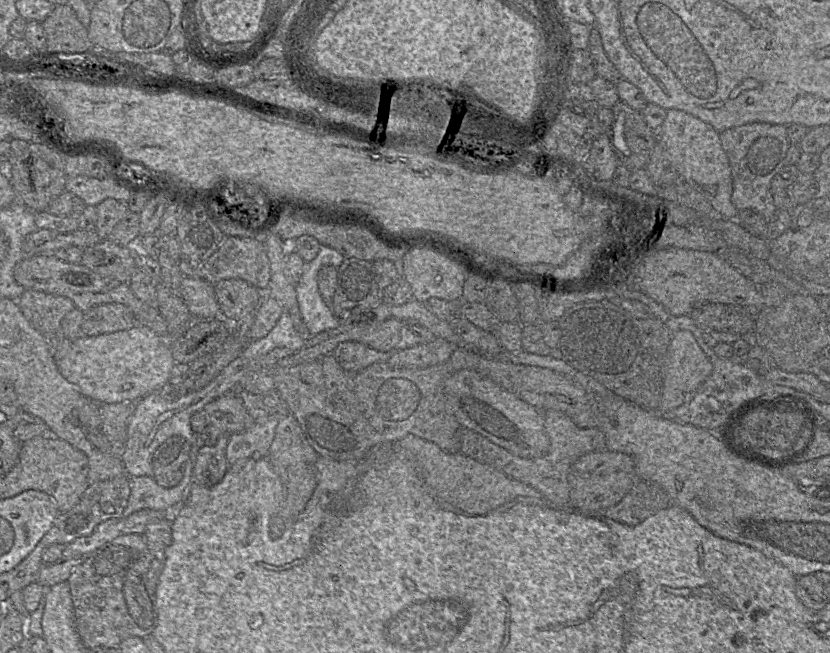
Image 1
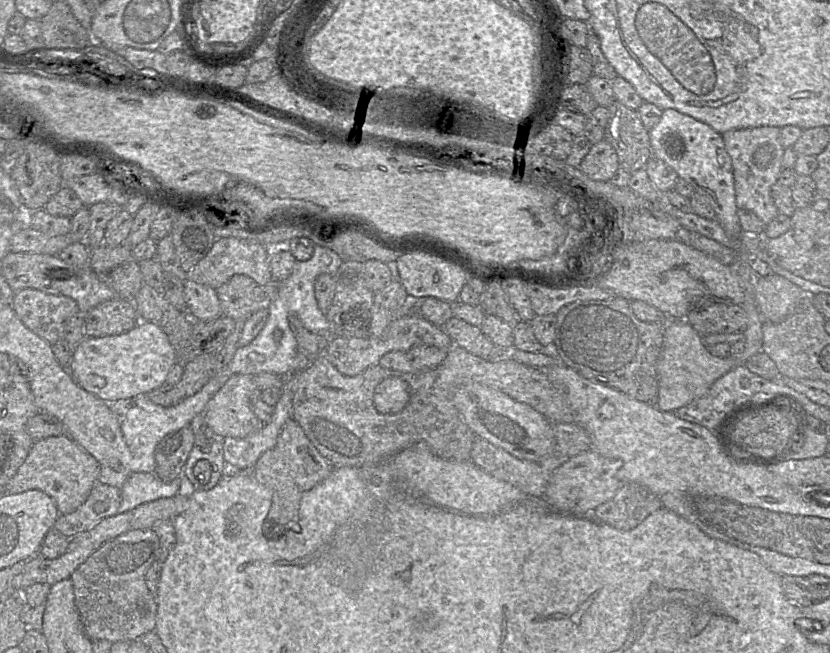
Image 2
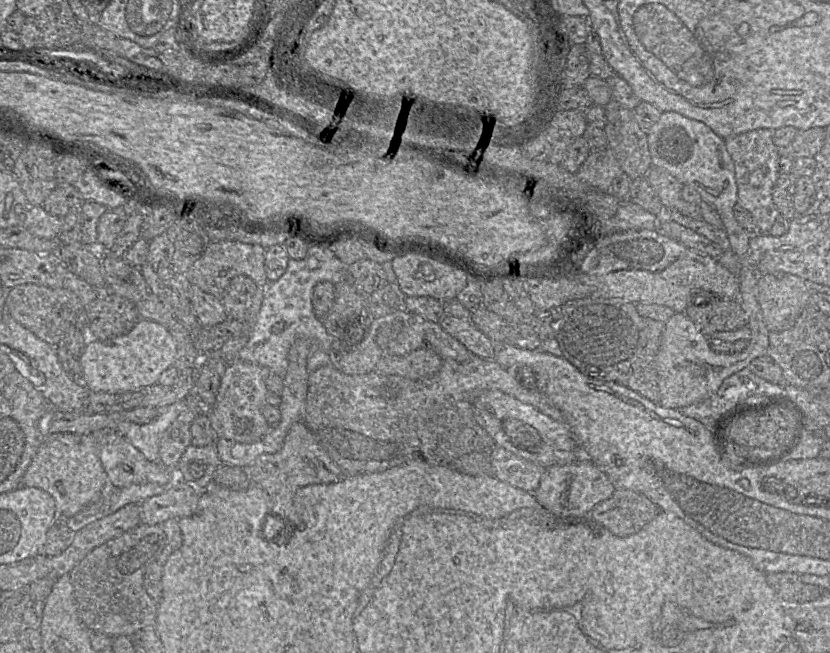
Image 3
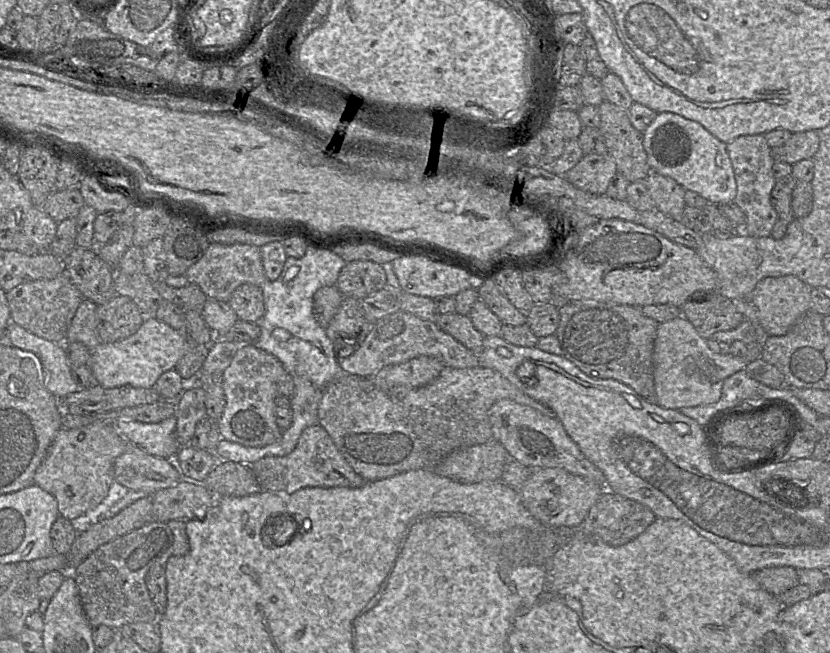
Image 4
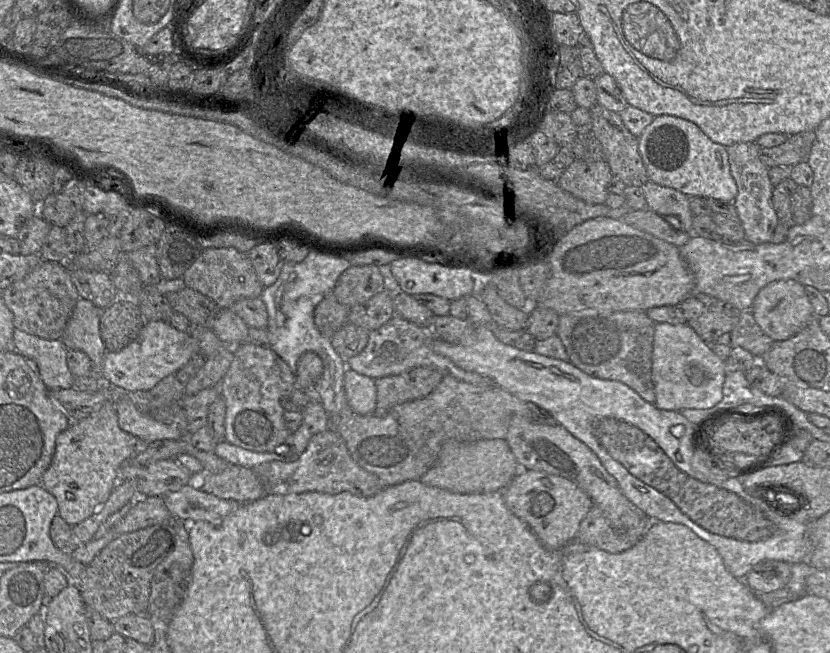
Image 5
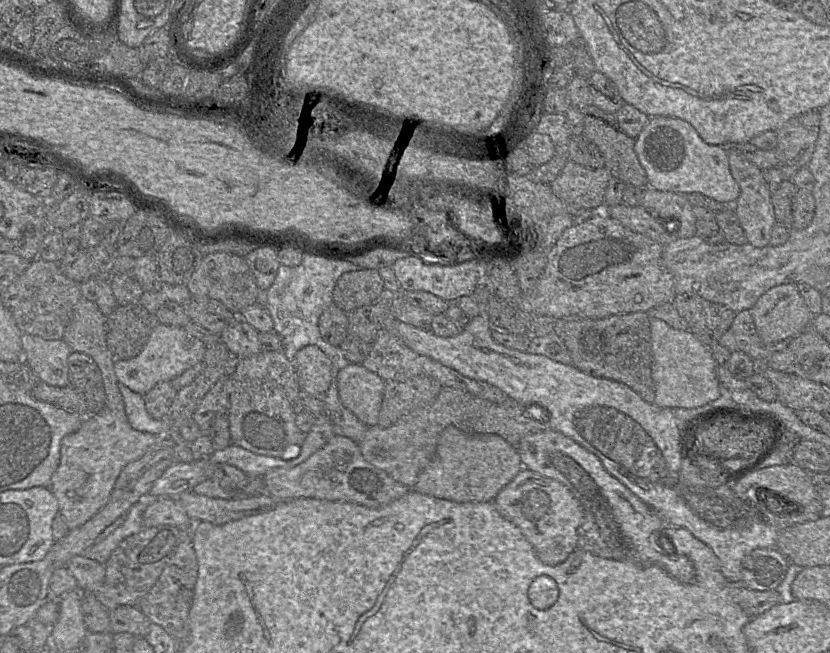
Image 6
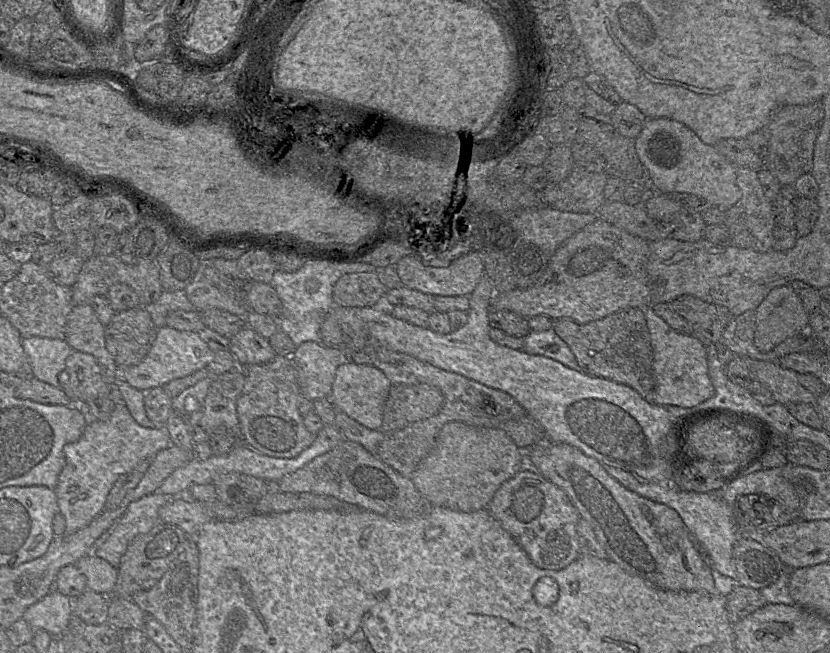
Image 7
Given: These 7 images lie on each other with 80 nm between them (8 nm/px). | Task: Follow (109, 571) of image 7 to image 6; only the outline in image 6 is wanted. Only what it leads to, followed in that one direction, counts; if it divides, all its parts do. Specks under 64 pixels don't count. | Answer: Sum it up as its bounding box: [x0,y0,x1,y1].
[65,555,105,593]

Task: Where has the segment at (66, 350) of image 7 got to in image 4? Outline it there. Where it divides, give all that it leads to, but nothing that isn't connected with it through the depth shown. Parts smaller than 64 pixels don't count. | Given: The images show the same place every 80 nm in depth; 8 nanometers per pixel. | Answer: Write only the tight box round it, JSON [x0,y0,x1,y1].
[5,322,80,400]

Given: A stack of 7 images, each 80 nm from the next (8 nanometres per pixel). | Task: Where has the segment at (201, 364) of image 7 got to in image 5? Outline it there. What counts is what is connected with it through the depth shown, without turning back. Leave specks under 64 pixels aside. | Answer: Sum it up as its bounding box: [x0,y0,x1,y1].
[102,321,199,392]

